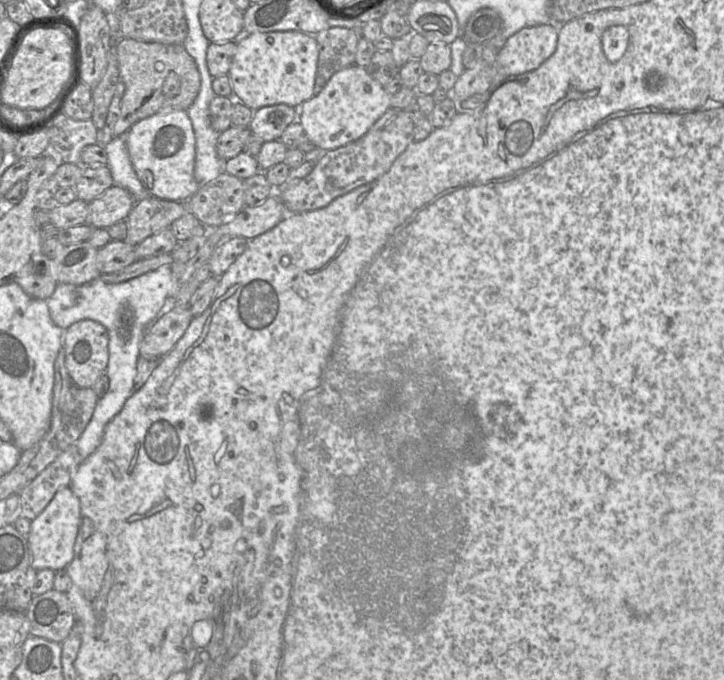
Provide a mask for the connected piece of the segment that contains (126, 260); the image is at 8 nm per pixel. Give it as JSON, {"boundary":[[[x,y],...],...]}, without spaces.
{"boundary":[[[111,240],[98,250],[98,268],[101,274],[118,272],[136,260],[136,246],[127,241]]]}

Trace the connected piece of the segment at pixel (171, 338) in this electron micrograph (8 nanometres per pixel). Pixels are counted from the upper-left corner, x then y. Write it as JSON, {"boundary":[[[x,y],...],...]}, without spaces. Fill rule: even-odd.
{"boundary":[[[167,307],[147,328],[140,343],[139,358],[160,360],[174,348],[192,319],[190,310],[175,310]]]}

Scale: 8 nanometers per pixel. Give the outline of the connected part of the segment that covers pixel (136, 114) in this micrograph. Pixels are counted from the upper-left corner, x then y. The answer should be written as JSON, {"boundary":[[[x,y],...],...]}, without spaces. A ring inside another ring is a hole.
{"boundary":[[[121,38],[116,42],[116,52],[125,92],[121,98],[120,115],[113,128],[114,137],[126,135],[135,123],[163,109],[187,111],[195,101],[201,87],[201,76],[195,60],[182,44]]]}

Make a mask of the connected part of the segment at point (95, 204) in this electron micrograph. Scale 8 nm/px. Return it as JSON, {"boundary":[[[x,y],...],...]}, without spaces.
{"boundary":[[[114,184],[89,203],[87,223],[93,228],[109,228],[127,219],[136,201],[125,188]]]}

